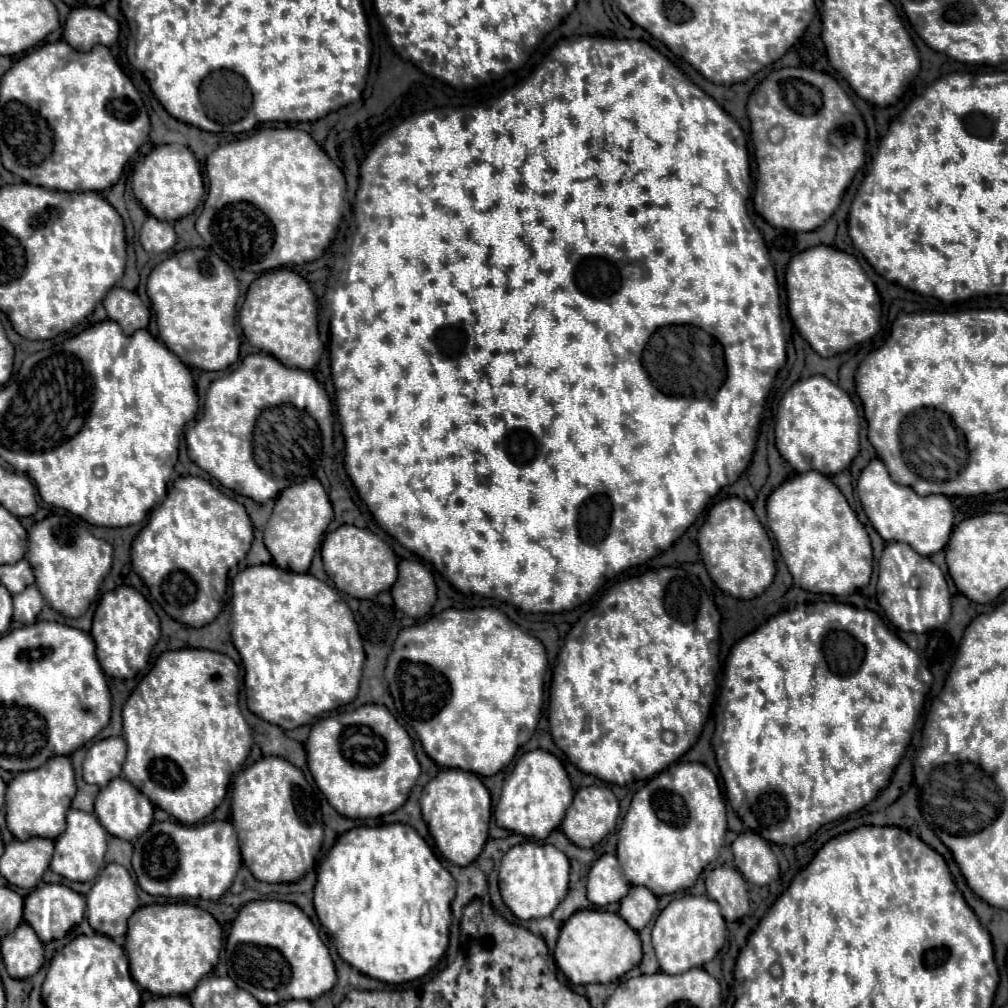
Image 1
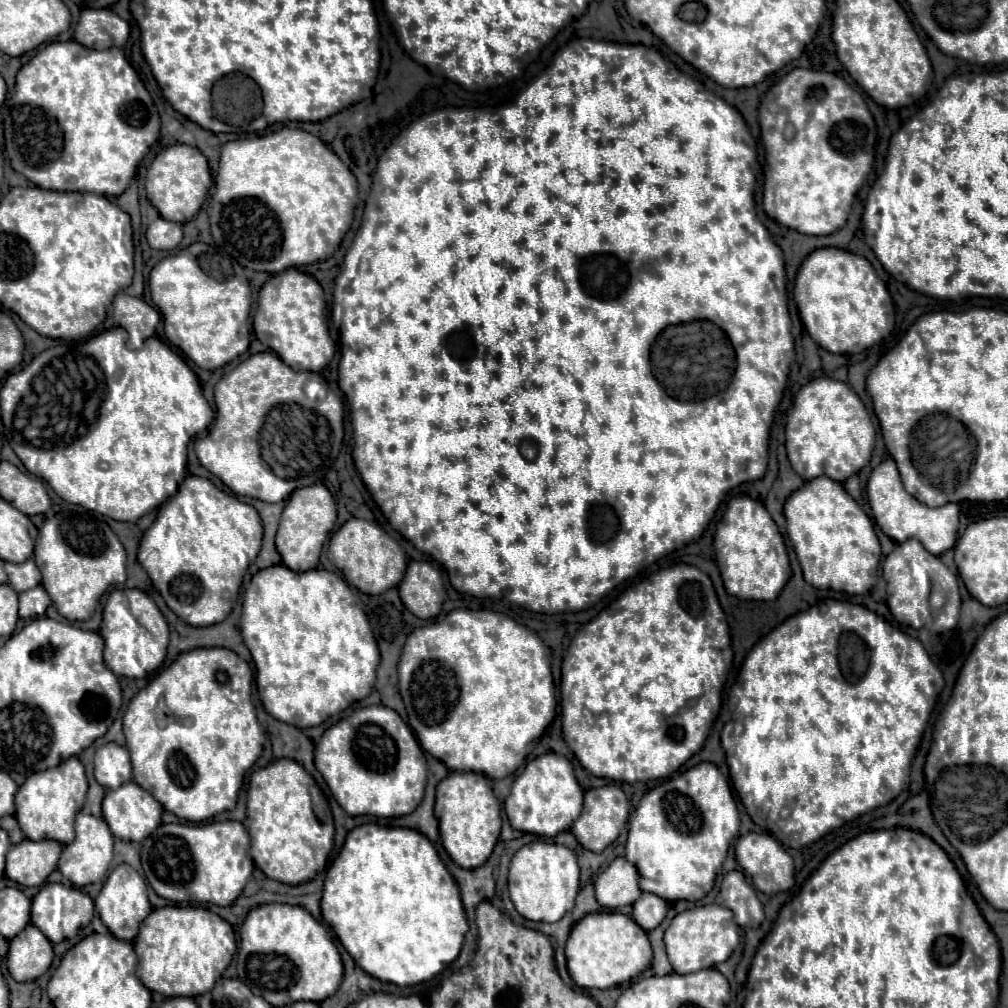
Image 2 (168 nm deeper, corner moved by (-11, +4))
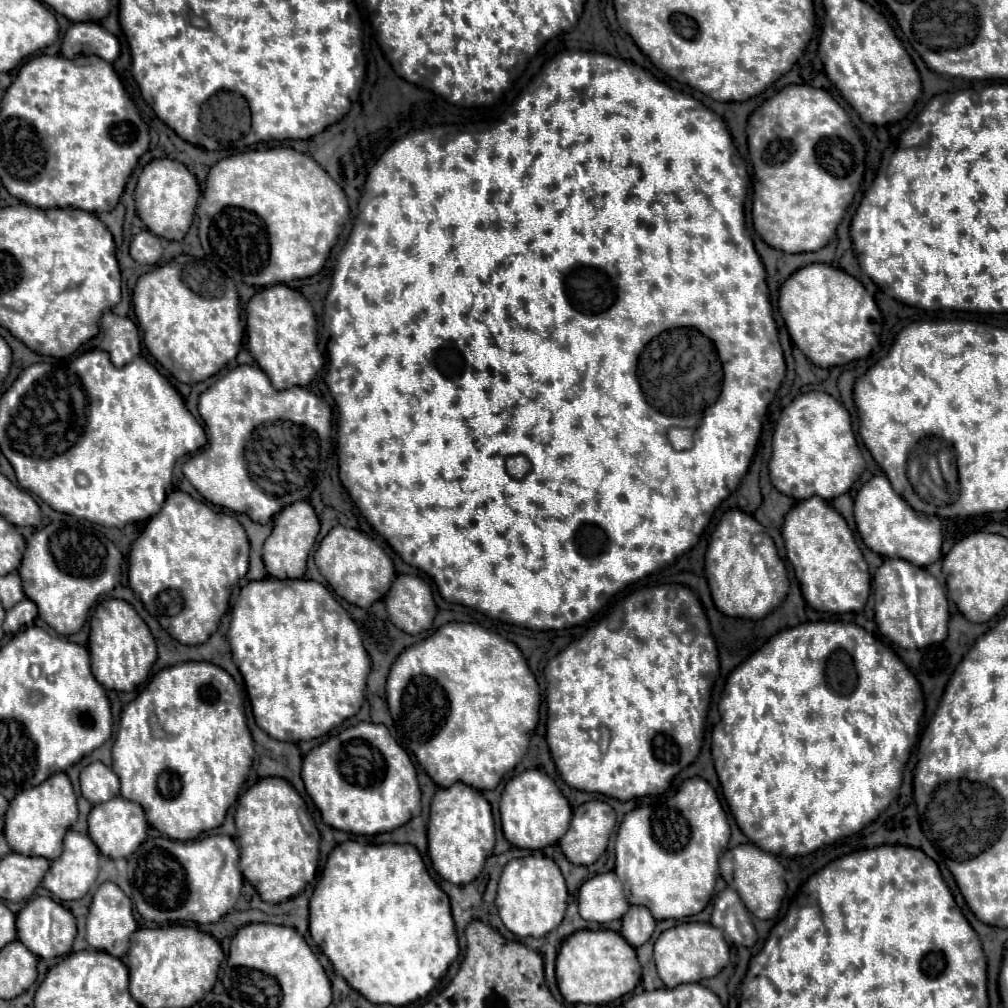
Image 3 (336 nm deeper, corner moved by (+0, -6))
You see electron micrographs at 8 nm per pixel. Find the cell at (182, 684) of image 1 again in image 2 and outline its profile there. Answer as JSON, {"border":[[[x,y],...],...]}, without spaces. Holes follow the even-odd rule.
{"border":[[[196,648],[180,652],[146,688],[142,688],[124,714],[126,748],[132,756],[134,782],[152,792],[160,804],[188,822],[204,822],[224,810],[232,810],[238,800],[244,774],[262,754],[264,732],[250,702],[252,670],[246,660],[228,648]]]}

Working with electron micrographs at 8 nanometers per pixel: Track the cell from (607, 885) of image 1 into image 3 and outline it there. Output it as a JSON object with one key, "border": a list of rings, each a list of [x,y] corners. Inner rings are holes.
{"border":[[[615,872],[597,874],[583,882],[577,902],[581,918],[597,924],[619,920],[625,910],[629,910],[629,902],[623,894],[623,884],[615,876]]]}

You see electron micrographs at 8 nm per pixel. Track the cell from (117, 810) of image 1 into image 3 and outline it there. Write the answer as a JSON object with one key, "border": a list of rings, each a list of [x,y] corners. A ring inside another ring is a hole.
{"border":[[[121,796],[93,806],[89,814],[89,838],[97,846],[99,854],[113,858],[113,860],[131,856],[133,850],[137,850],[137,846],[141,846],[141,842],[145,840],[145,832],[147,832],[147,820],[145,820],[141,806]]]}

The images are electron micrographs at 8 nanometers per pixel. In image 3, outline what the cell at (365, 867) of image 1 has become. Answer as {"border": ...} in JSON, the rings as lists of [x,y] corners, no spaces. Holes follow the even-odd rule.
{"border":[[[343,842],[339,846],[333,848],[333,852],[327,858],[327,864],[323,868],[321,880],[317,882],[313,896],[311,896],[311,938],[313,942],[321,948],[321,952],[331,960],[333,968],[337,974],[341,974],[349,986],[353,986],[353,990],[357,990],[359,994],[363,994],[369,1002],[373,1004],[391,1004],[391,1006],[405,1006],[411,1004],[419,998],[425,998],[435,984],[439,982],[439,978],[447,972],[449,964],[457,958],[459,954],[459,946],[457,946],[457,934],[455,934],[455,924],[453,924],[453,916],[451,916],[451,906],[449,906],[449,898],[447,894],[431,880],[431,876],[425,870],[425,864],[417,852],[415,846],[411,844],[359,844],[359,842]]]}

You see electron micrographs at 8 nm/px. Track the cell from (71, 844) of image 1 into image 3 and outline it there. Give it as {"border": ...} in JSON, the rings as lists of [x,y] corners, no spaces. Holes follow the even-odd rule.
{"border":[[[69,830],[63,840],[63,854],[51,862],[51,868],[47,870],[43,878],[43,886],[57,896],[59,900],[81,900],[93,882],[97,880],[99,872],[99,850],[93,844],[93,840],[87,834],[79,834],[75,830]]]}

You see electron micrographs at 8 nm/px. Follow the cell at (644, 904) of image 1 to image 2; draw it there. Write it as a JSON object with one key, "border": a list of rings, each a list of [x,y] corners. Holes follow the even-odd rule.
{"border":[[[644,892],[640,900],[636,900],[634,904],[632,918],[648,932],[648,930],[654,930],[664,920],[666,912],[668,912],[668,902],[664,898]]]}

